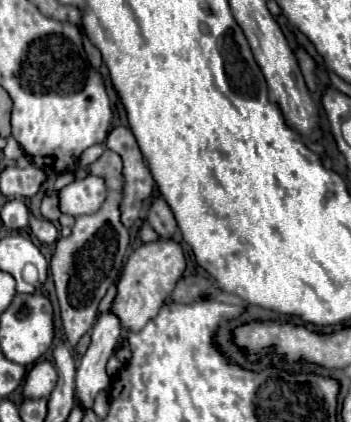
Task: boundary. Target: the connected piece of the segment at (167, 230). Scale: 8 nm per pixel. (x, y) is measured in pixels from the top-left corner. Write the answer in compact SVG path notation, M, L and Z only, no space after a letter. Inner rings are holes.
M163 196L153 198L153 204L149 208L149 216L147 216L149 224L155 228L155 232L159 236L173 236L173 232L177 230L177 222L175 216L169 208L169 204L165 202Z

